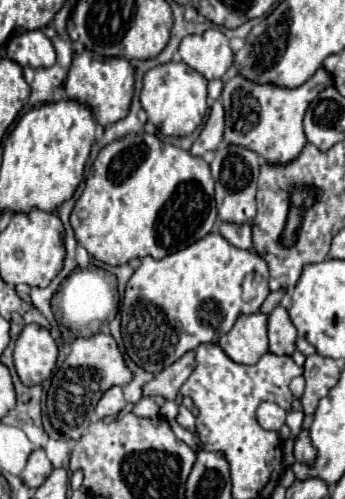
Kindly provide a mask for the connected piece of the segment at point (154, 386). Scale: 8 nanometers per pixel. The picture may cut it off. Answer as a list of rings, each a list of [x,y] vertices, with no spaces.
[[[185,354],[175,364],[171,364],[163,372],[159,372],[159,376],[155,376],[149,384],[145,384],[143,392],[145,392],[145,396],[161,394],[167,400],[175,400],[179,388],[185,384],[185,380],[191,376],[193,370],[195,368],[189,364],[189,354]]]

